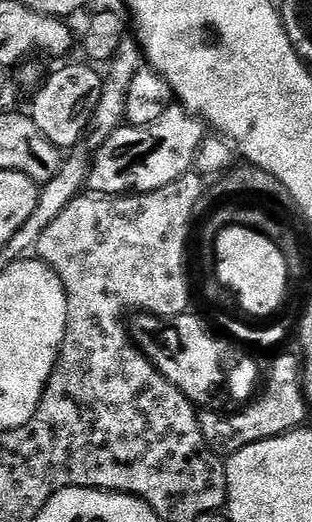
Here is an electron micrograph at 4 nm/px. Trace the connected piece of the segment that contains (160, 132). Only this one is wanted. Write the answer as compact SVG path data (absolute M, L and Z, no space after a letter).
M180 104L170 106L160 120L147 126L123 124L93 155L89 189L98 196L125 196L164 188L195 169L198 149L207 136L206 123Z

